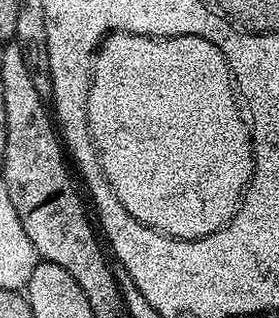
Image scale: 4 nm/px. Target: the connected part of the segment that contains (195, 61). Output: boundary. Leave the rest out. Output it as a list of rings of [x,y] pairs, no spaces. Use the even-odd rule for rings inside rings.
[[[113,32],[112,34],[109,34],[107,38],[101,42],[98,52],[94,57],[92,84],[90,85],[90,93],[88,94],[88,128],[92,134],[92,140],[96,146],[96,151],[100,154],[100,164],[102,165],[102,173],[106,173],[106,181],[110,181],[110,185],[114,189],[114,193],[118,193],[118,201],[122,201],[122,205],[126,209],[126,213],[130,213],[130,217],[134,217],[138,220],[143,227],[149,227],[155,231],[160,231],[162,234],[170,236],[171,239],[201,239],[210,233],[222,230],[223,227],[234,217],[234,213],[237,209],[240,208],[240,202],[244,200],[244,190],[248,188],[248,183],[252,179],[252,124],[246,118],[245,112],[242,110],[242,99],[238,94],[236,81],[232,77],[232,70],[226,61],[226,57],[218,48],[216,48],[216,46],[202,37],[183,35],[182,37],[155,39],[152,36],[140,33]]]

